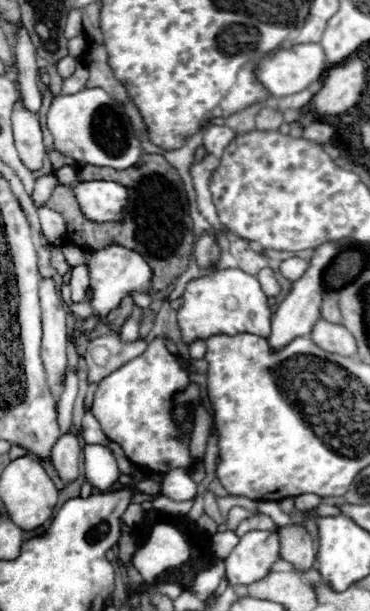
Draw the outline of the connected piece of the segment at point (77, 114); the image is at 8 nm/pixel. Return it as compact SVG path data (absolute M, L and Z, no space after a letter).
M85 88L71 96L55 96L47 114L47 128L53 134L55 150L73 158L79 164L111 166L125 170L133 166L143 154L141 142L133 132L129 116L119 104L119 126L117 126L117 102L103 88Z

